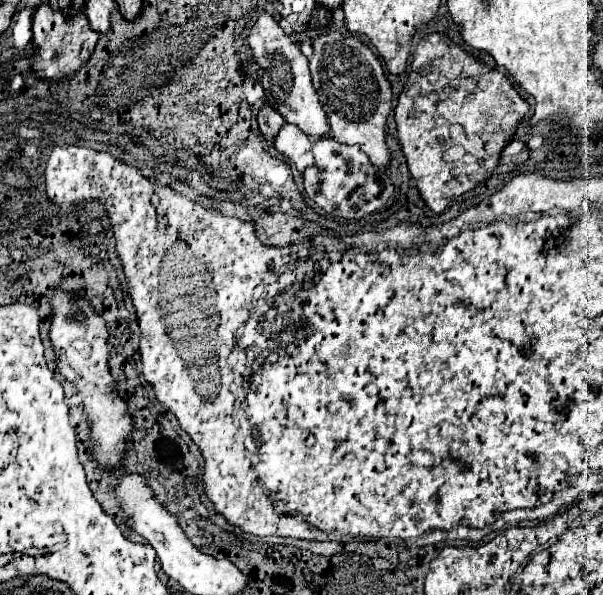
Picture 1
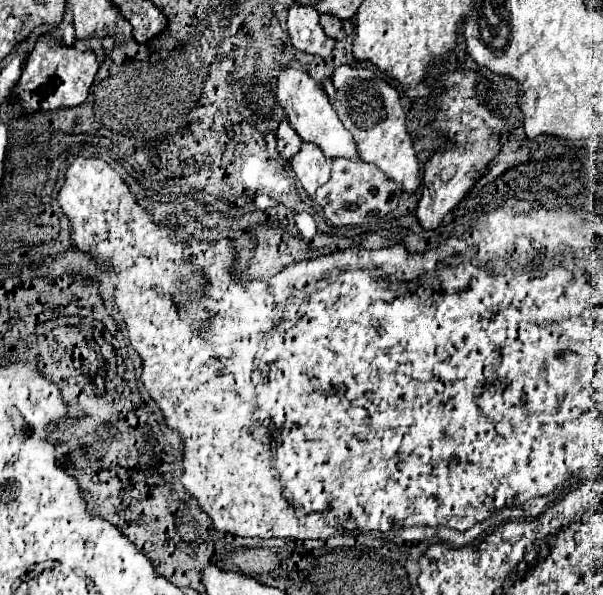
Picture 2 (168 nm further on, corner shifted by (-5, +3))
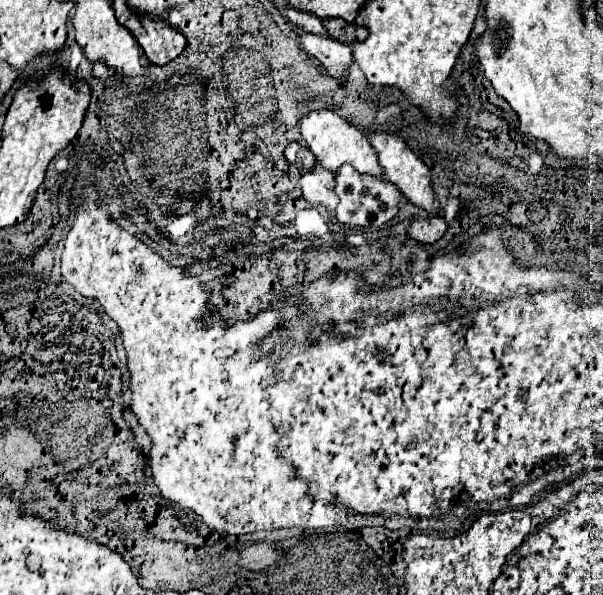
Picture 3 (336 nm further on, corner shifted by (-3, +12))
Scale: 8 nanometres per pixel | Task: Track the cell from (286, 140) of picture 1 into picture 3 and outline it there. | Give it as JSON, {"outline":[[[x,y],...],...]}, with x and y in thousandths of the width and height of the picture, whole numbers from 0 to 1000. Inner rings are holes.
{"outline":[[[522,274],[522,284],[499,294],[502,331],[516,345],[532,345],[546,358],[556,358],[562,331],[556,331],[556,294],[539,287],[532,274]]]}

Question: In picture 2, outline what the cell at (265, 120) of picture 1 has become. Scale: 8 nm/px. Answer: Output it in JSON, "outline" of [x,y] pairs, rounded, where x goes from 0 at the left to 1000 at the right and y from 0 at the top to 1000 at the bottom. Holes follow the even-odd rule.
{"outline":[[[466,202],[459,212],[459,252],[463,262],[469,269],[483,269],[483,262],[496,252],[499,245],[499,232],[493,229],[493,222],[483,215],[483,208],[476,202]]]}

